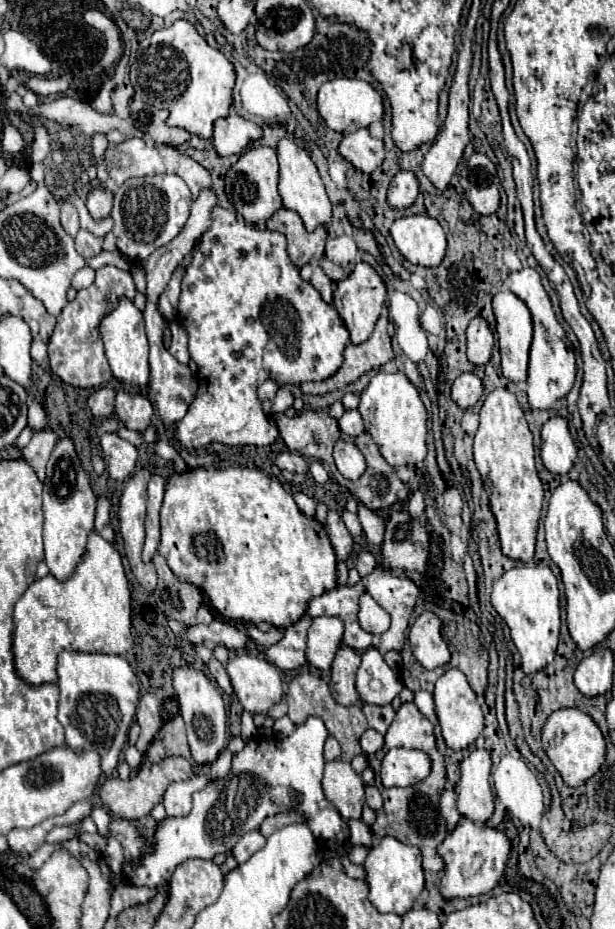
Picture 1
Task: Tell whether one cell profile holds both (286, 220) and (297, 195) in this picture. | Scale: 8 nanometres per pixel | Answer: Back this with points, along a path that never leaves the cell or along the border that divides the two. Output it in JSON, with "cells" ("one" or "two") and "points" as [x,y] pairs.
{"cells":"two","points":[[283,206],[286,209],[296,211],[302,218],[308,231],[312,232],[320,225],[326,227]]}

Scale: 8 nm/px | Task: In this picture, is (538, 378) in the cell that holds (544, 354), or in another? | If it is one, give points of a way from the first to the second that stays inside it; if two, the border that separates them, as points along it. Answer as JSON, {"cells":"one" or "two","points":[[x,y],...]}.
{"cells":"one","points":[[540,366]]}

